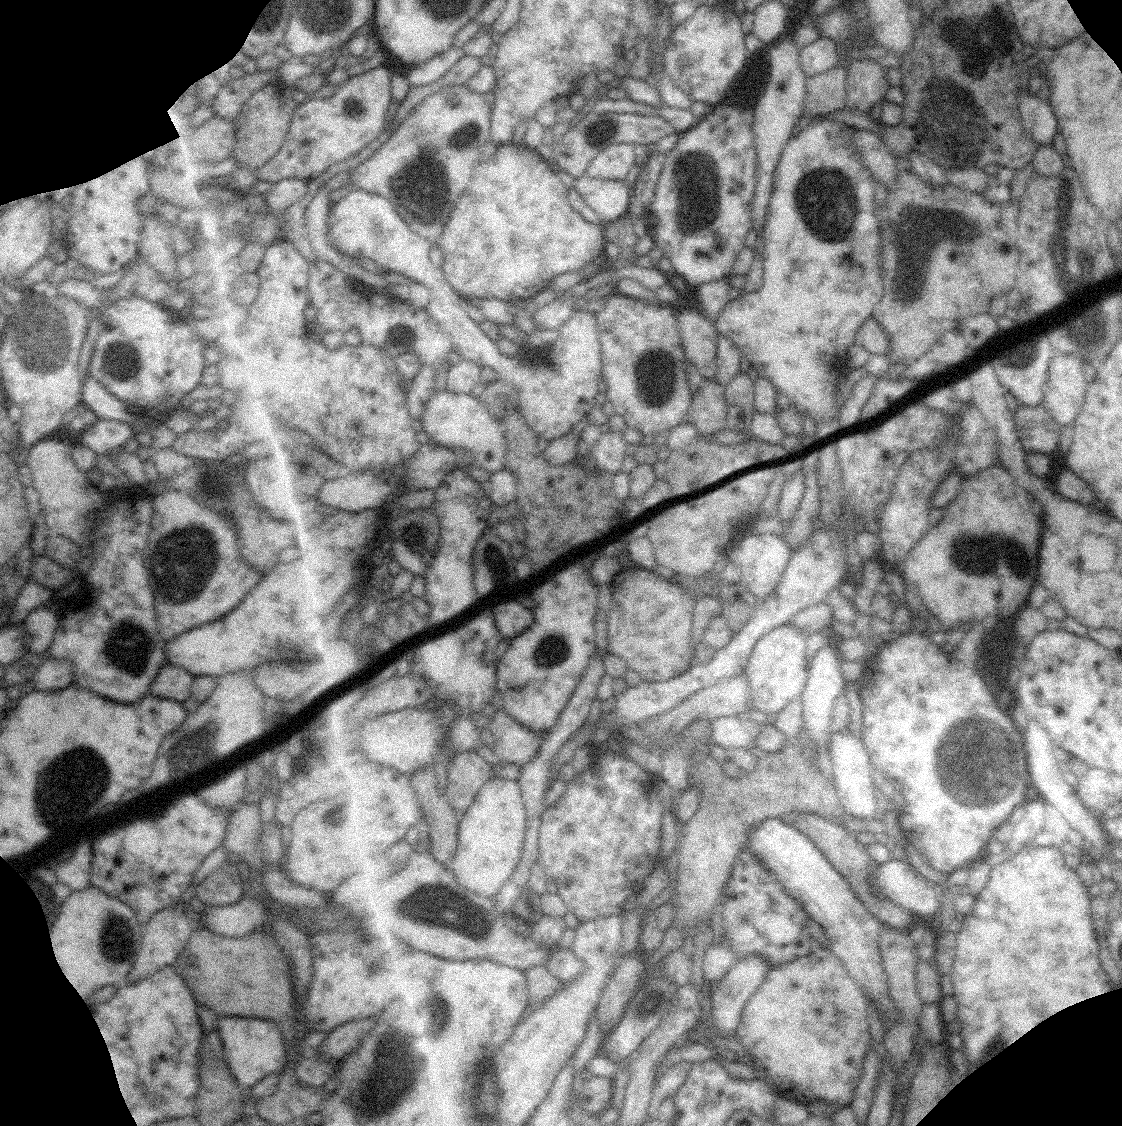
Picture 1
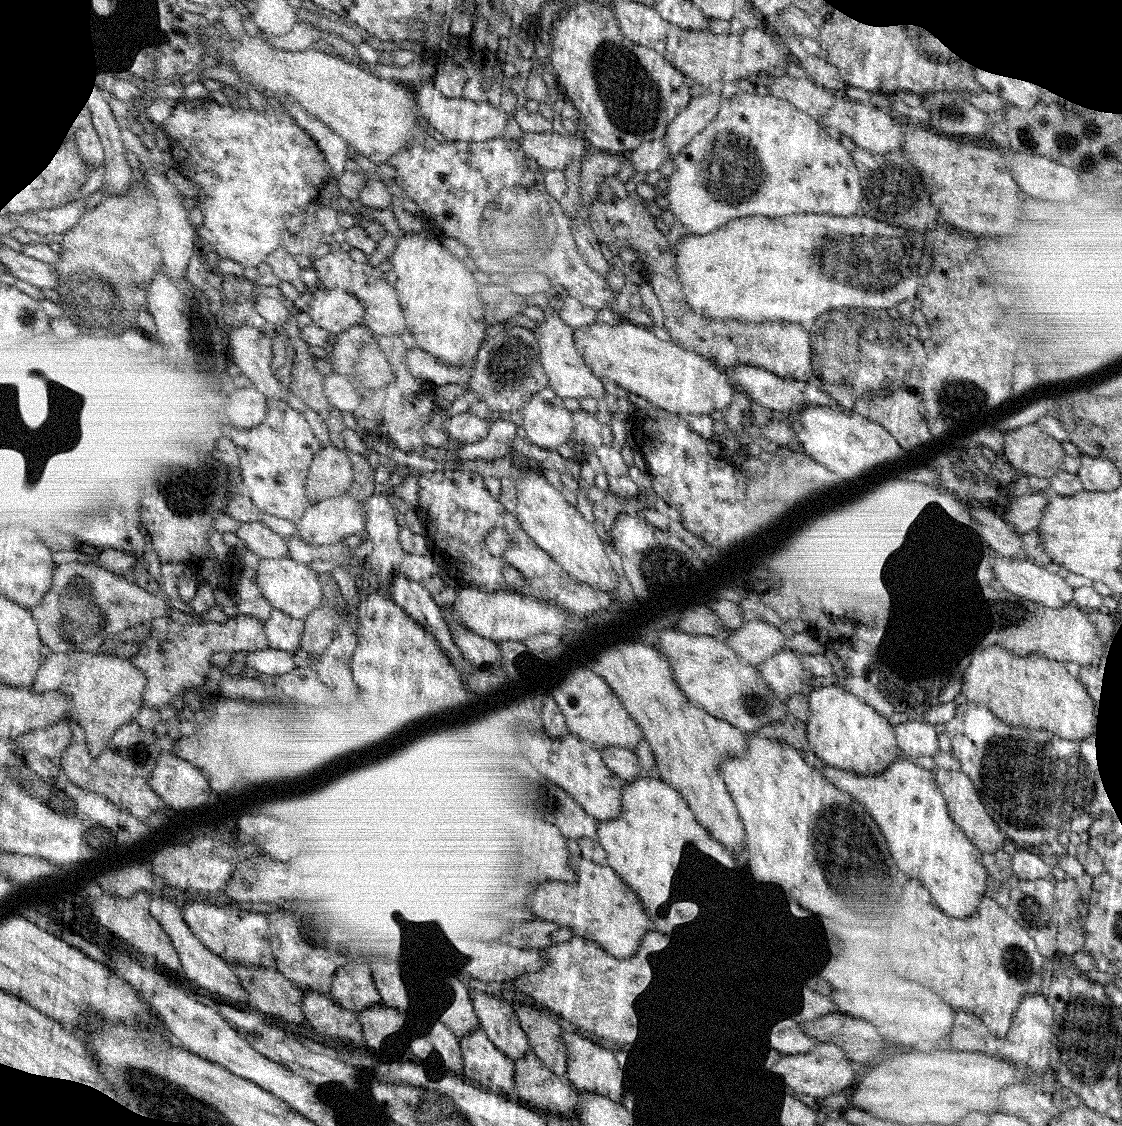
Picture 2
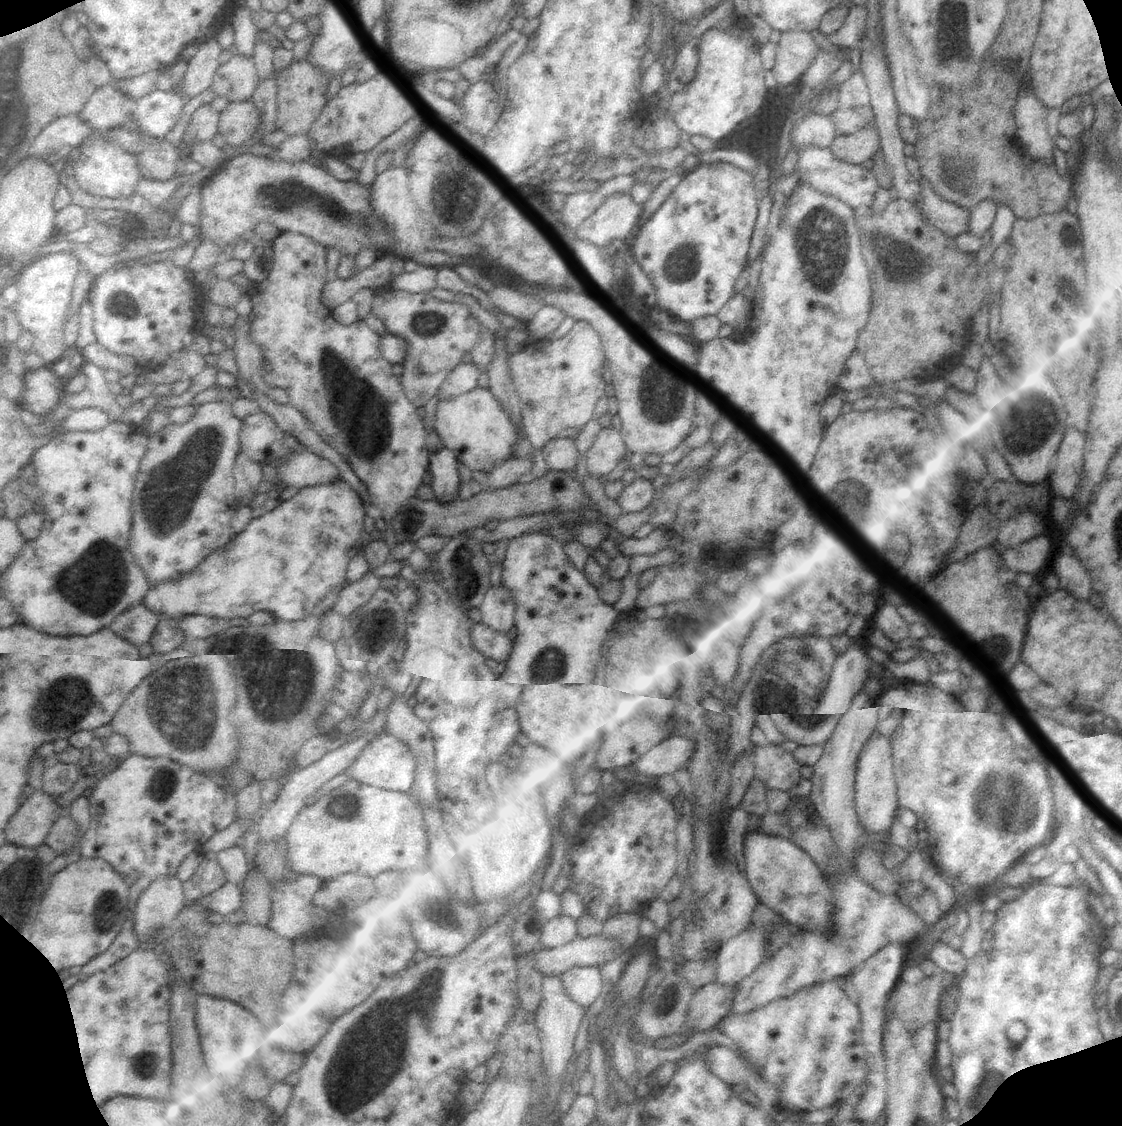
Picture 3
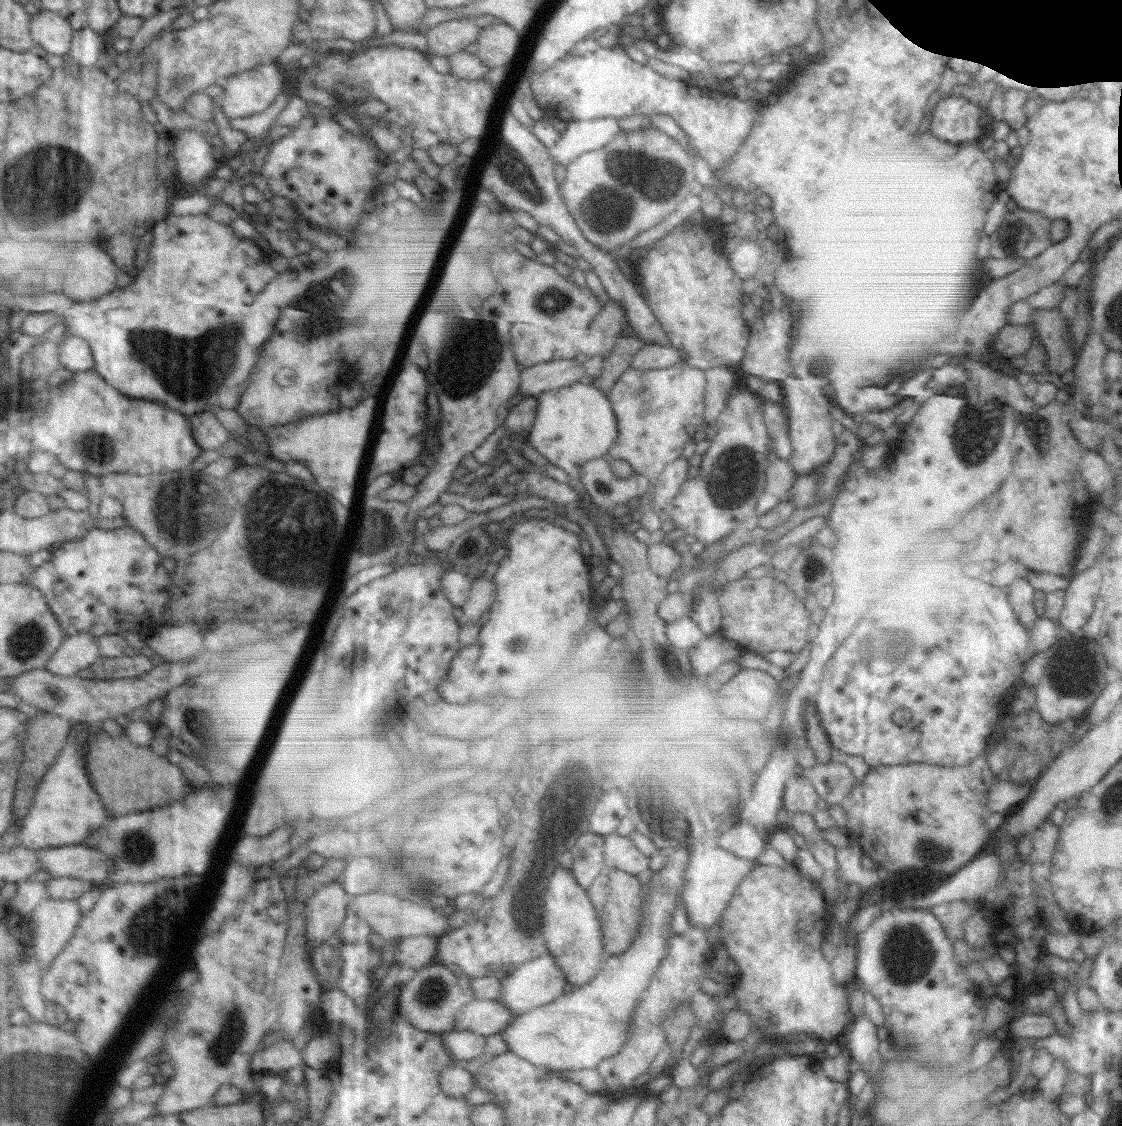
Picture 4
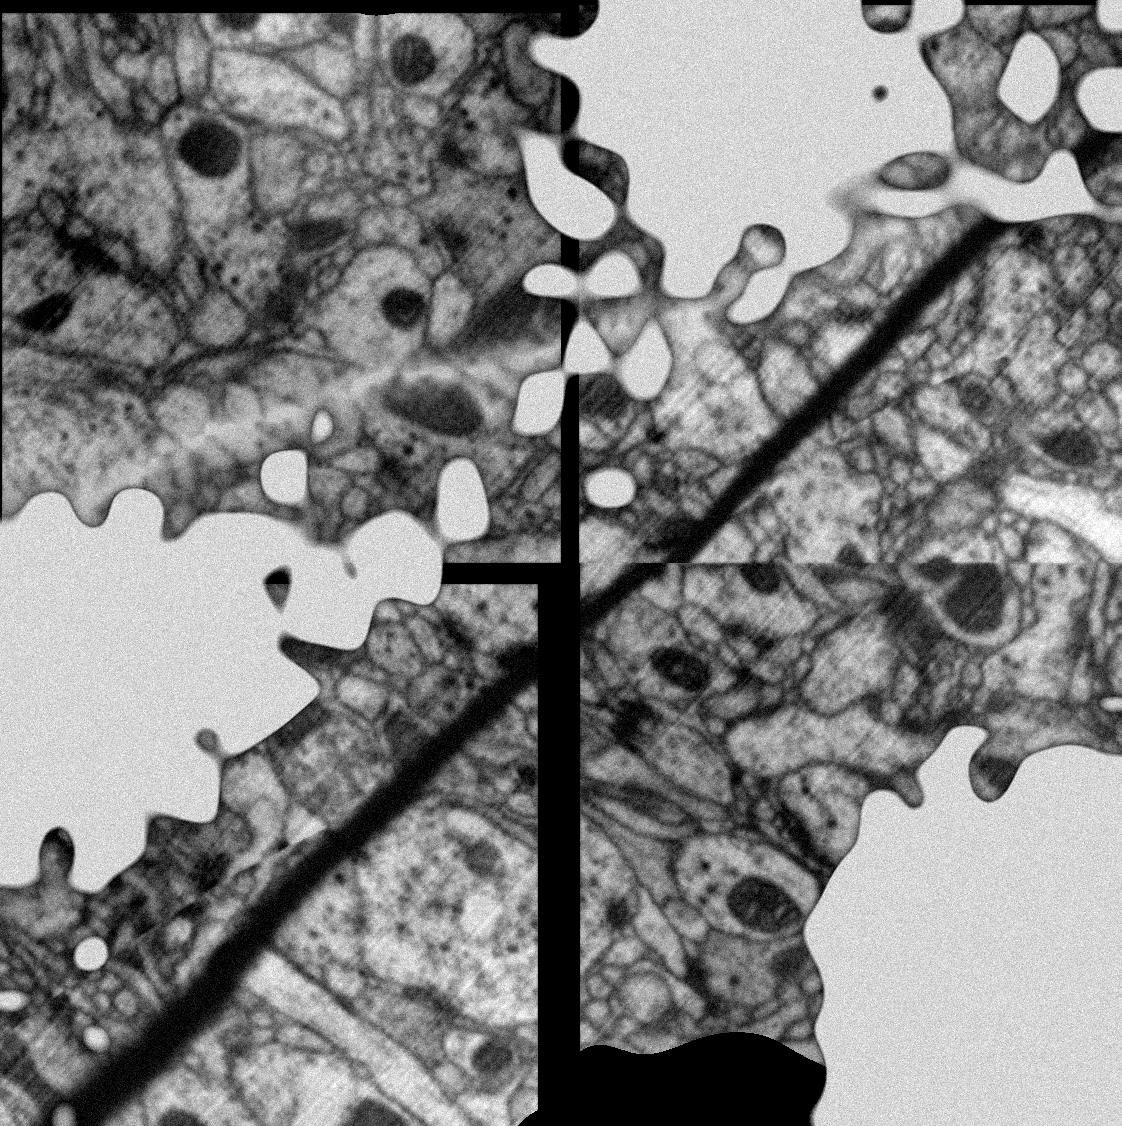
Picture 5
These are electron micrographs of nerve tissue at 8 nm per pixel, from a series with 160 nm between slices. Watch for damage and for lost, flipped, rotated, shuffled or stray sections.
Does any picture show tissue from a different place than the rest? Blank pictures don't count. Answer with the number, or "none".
2

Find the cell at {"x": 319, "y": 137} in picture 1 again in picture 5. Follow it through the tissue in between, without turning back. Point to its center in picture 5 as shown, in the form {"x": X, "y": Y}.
{"x": 1038, "y": 665}

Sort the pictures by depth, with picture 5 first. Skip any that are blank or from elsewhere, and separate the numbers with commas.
5, 4, 3, 1

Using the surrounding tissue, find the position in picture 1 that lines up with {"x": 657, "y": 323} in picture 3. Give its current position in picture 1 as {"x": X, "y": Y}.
{"x": 673, "y": 287}

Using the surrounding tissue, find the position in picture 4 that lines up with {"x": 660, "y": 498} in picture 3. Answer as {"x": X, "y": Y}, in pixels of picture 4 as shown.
{"x": 685, "y": 560}

